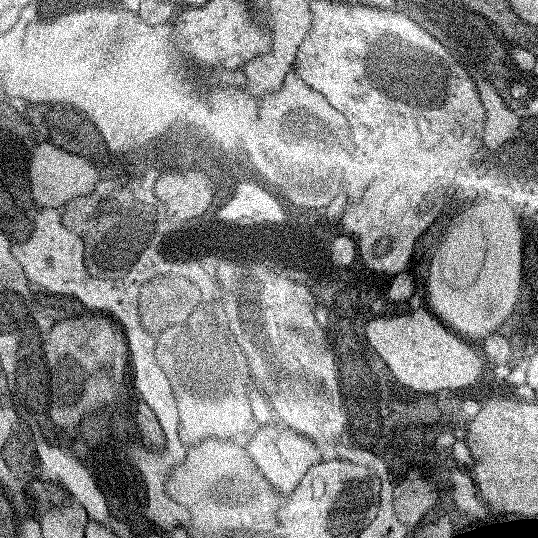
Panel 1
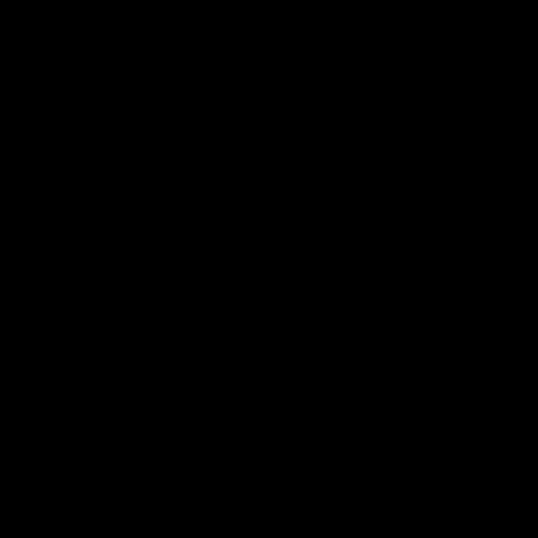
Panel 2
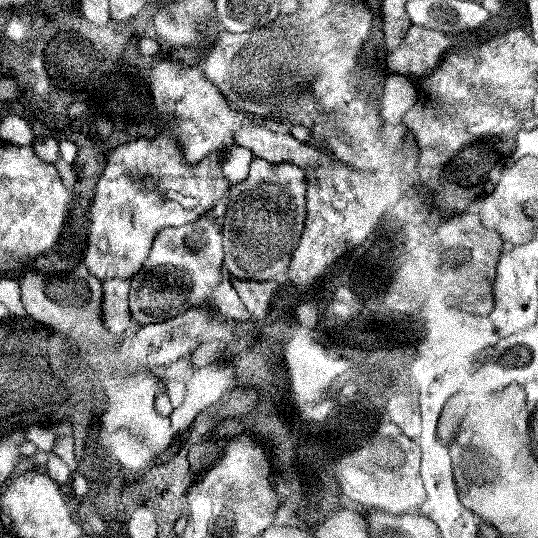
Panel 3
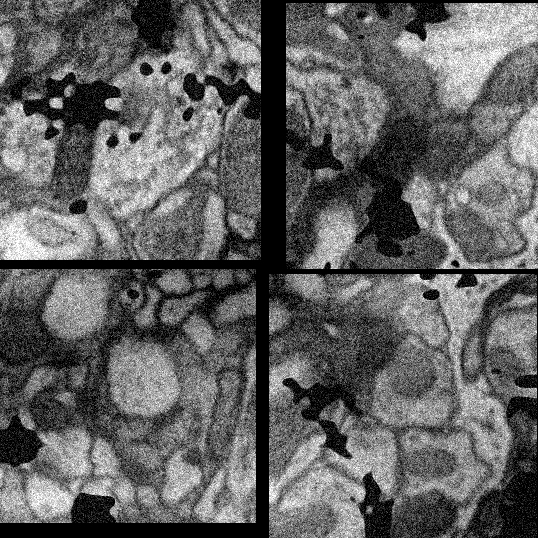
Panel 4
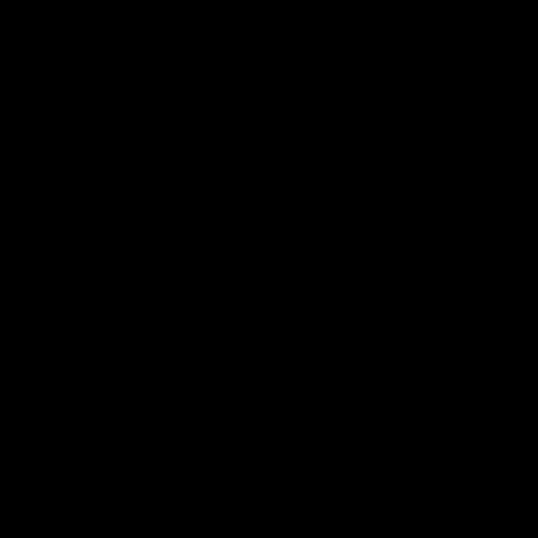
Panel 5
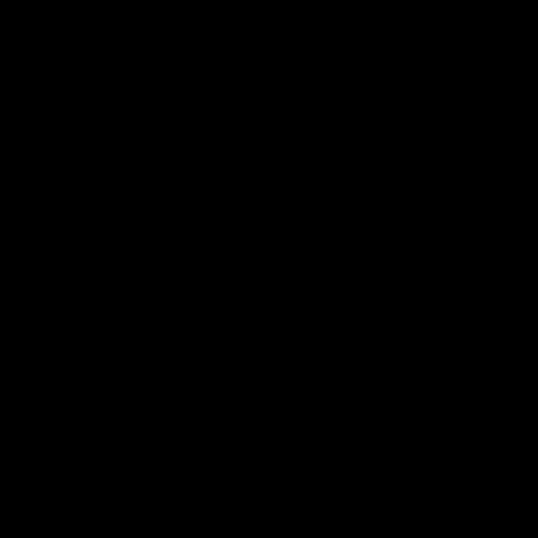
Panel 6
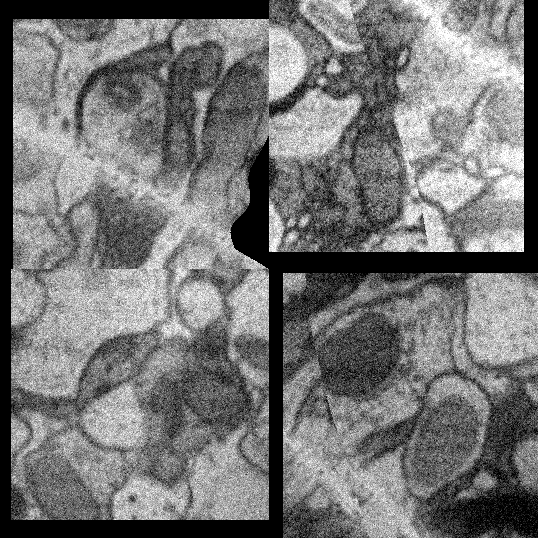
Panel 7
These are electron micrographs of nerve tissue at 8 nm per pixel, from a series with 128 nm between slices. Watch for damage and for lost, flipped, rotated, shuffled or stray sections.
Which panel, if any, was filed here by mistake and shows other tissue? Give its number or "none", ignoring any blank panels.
none

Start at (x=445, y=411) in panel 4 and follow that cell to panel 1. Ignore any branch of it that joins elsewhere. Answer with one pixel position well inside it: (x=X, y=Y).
(x=205, y=369)

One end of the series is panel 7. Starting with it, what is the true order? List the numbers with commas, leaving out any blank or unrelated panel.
7, 1, 4, 3

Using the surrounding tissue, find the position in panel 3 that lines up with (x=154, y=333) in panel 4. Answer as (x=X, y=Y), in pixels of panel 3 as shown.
(x=134, y=399)

